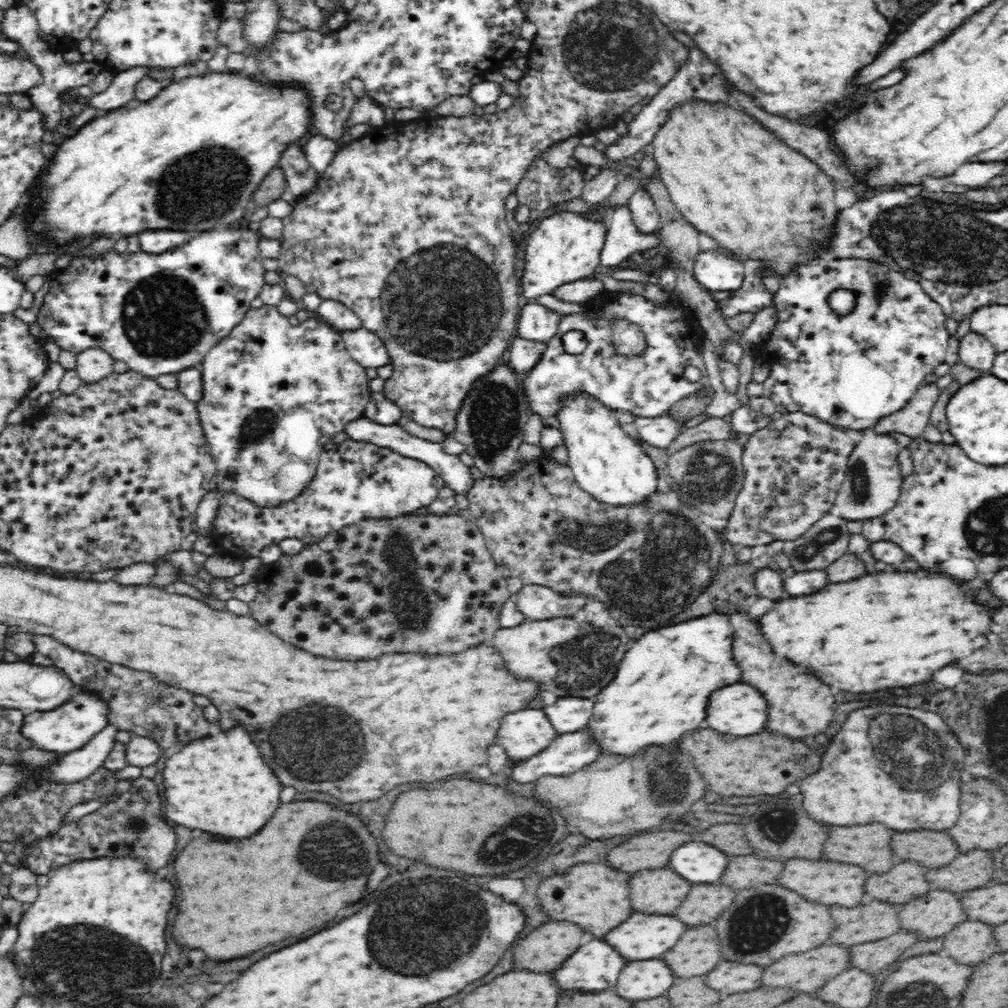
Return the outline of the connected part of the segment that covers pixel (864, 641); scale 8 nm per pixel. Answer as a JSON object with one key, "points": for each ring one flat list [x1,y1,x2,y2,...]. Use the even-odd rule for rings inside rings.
{"points":[[882,572,876,576,862,576,850,582,842,582,842,584,826,584,822,590,810,594,810,596,800,596,800,598,786,598,786,600,778,600,772,604,772,608,768,612,764,612,758,618,758,626,760,632,764,636,764,640,772,646,774,654,778,658,786,658,794,664,794,668,798,672,810,672,812,676,816,676,818,680,822,680,824,684,830,686,832,695,836,695,841,690,846,692,873,693,880,690,891,689,892,686,910,686,910,684,924,684,930,680,932,670,938,670,942,666,946,666,952,658,960,658,960,654,972,654,972,650,976,650,976,646,980,646,980,632,984,634,984,630,990,630,990,620,986,618,986,614,982,612,982,608,978,604,972,602,972,598,968,594,962,594,962,590,958,588,958,584,946,576,934,578,926,572]]}

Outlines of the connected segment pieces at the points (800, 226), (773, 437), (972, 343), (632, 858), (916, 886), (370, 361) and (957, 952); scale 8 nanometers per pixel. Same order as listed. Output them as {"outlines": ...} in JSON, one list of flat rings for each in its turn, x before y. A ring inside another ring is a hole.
{"outlines":[[[686,102,676,106,653,137,653,158,672,203,686,221,740,260,756,260,768,276,782,280,798,266,818,258,822,250,828,250,840,214,836,206,836,186,812,160,792,150,774,134,760,128,754,118,734,108,708,102]],[[804,411,783,413,778,420,770,420,747,435,740,462,744,482,735,496,735,503,725,519,723,529,718,530,721,540,736,546,758,546,774,540,782,542,798,540,809,526,822,518,837,498,837,492,845,477,850,451,860,438,861,431,837,428]],[[970,332,959,341,959,362,985,374,993,367,996,354,994,345,980,334]],[[682,832,640,834,608,850,606,860,612,868,622,872,636,872,642,868,662,868,666,866,668,854,688,838,690,836]],[[914,862,894,864,886,874,872,874,864,880,864,892,884,902,908,902,916,894,928,892,924,870],[914,874,914,878,912,878]],[[358,327,341,331,341,336,348,354,364,368,379,368,389,364,387,348,373,331]],[[966,920,944,936,942,950,958,964,976,964,994,954,992,928,982,922]]]}

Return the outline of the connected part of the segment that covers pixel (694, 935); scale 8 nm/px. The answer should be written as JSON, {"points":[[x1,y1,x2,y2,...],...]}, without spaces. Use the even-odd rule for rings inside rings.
{"points":[[710,926,686,928,680,940,662,954,674,976,690,978,710,972,720,956,716,950,716,930]]}

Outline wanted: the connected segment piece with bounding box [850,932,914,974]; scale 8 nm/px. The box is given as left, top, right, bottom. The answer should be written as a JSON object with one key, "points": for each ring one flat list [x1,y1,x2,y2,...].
{"points":[[898,932,898,934,892,934,876,942,866,942,862,946,858,944,850,946,850,962,852,966,874,974,880,968,886,968,888,964,892,964,896,958,900,958,900,954,910,944,914,944,912,938,914,936,908,932]]}

